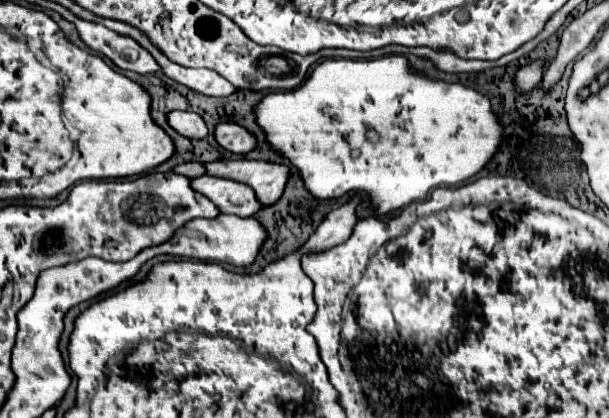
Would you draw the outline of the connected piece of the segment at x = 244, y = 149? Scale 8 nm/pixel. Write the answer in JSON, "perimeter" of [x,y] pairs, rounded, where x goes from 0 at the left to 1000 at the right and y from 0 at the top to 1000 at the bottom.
{"perimeter":[[[360,294],[353,304],[356,342],[383,366],[409,366],[422,352],[422,333],[412,313],[389,294]]]}

